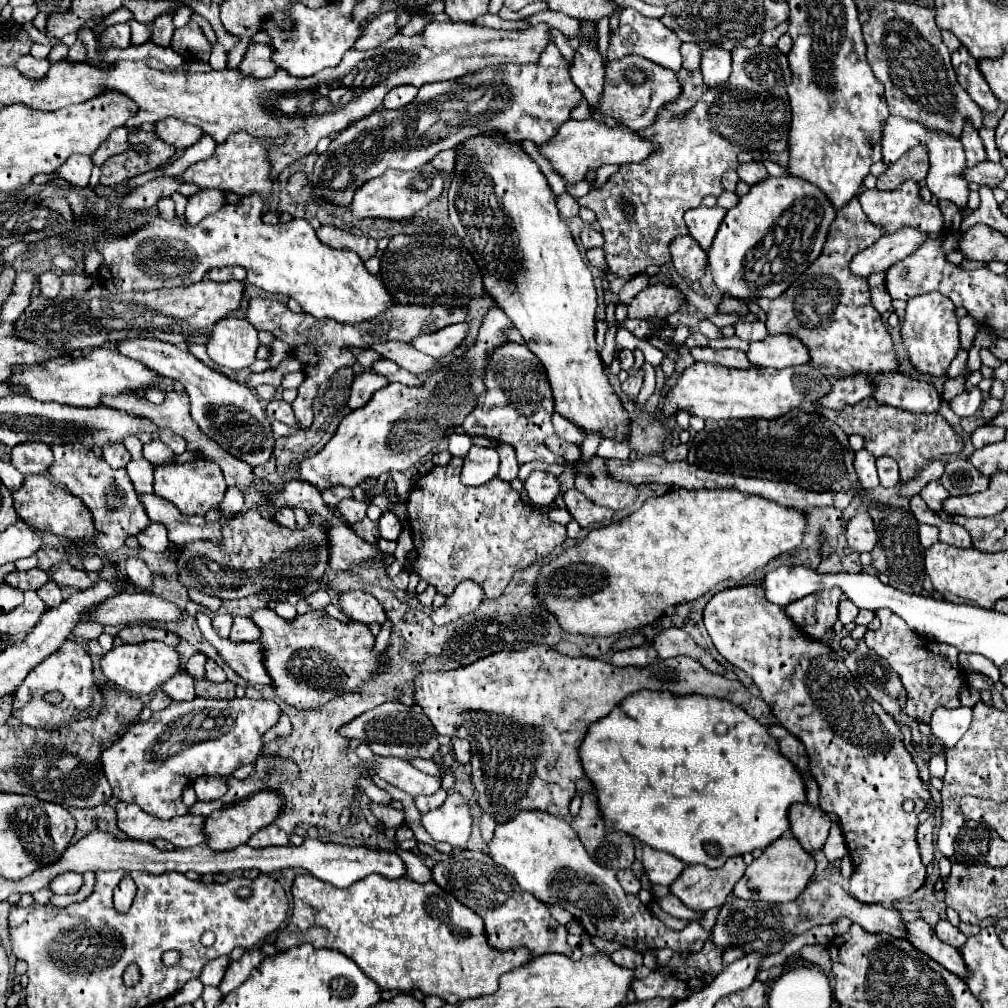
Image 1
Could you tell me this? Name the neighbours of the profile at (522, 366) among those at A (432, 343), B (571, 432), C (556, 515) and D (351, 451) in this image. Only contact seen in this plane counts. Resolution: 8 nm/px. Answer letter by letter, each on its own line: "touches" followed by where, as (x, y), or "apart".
A: apart
B: touches (552, 423)
C: apart
D: touches (483, 381)

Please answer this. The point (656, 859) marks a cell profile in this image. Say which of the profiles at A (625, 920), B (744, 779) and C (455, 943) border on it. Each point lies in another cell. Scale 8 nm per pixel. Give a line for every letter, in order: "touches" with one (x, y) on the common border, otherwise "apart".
A: apart
B: touches (666, 852)
C: apart

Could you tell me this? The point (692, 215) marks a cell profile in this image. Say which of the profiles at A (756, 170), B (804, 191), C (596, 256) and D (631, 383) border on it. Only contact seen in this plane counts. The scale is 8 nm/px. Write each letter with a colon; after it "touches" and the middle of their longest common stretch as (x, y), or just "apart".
A: apart
B: touches (717, 230)
C: apart
D: apart

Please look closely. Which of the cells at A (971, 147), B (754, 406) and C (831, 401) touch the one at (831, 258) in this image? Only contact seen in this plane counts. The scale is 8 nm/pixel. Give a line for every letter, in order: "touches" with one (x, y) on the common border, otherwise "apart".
A: apart
B: touches (820, 372)
C: touches (850, 376)

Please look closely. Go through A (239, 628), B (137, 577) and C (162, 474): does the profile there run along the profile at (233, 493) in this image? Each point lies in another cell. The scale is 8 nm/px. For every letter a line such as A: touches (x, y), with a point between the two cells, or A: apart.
A: apart
B: apart
C: touches (223, 497)

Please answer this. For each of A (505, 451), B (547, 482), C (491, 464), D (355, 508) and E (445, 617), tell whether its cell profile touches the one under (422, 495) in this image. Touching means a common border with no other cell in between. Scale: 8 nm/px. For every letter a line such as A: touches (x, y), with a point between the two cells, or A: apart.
A: touches (502, 479)
B: touches (534, 506)
C: touches (470, 485)
D: apart
E: touches (470, 580)

